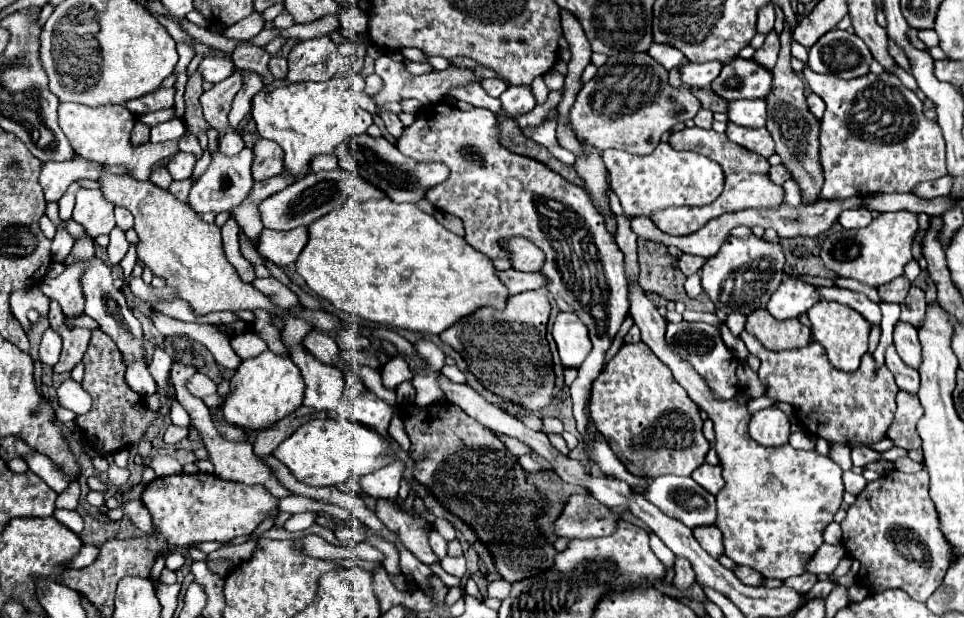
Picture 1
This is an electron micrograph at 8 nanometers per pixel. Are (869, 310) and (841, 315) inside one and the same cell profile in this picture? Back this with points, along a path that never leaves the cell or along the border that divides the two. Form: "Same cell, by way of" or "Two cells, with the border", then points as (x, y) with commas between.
Two cells, with the border (821, 301), (834, 301), (850, 306), (850, 308), (864, 316), (871, 325)

